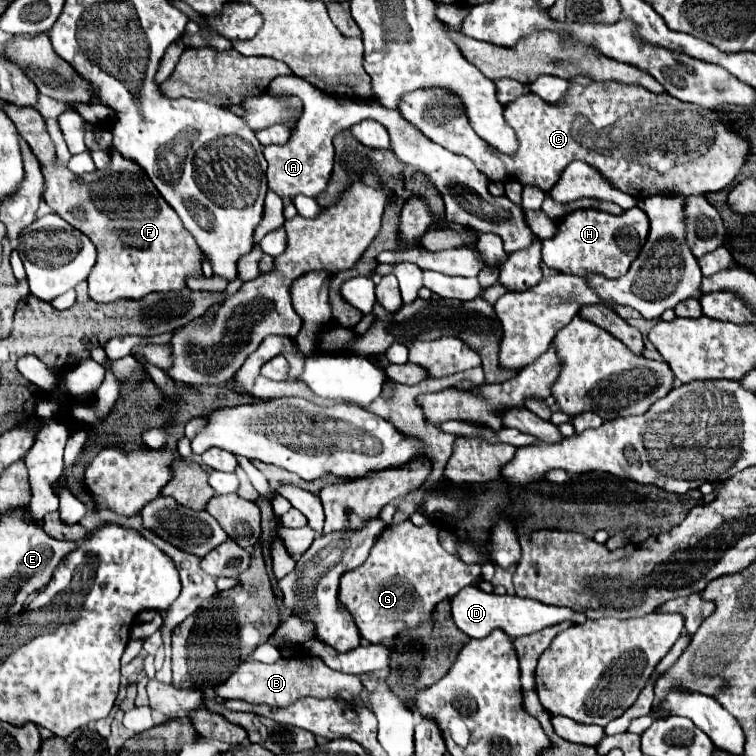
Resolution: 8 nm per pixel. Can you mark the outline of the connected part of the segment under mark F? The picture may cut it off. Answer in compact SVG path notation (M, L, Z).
M4 103L2 109L16 123L18 133L28 141L42 165L46 203L72 227L82 231L98 249L98 261L88 277L88 295L94 301L110 303L118 299L142 299L154 291L180 291L186 287L188 277L202 275L204 253L192 243L180 217L160 197L146 171L114 151L112 133L108 129L86 123L86 147L106 151L110 163L104 169L94 169L92 173L76 177L68 169L54 165L54 143L36 109L12 103Z

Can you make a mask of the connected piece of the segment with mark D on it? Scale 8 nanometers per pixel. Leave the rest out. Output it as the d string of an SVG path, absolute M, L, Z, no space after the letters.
M464 587L464 591L460 591L456 599L452 599L452 619L460 631L478 639L486 637L496 627L504 629L512 637L522 637L522 635L532 635L536 631L542 631L544 627L550 627L562 621L572 621L572 623L586 621L586 617L580 611L572 611L570 607L554 607L554 605L546 605L534 599L522 599L518 595L484 593L476 587Z

